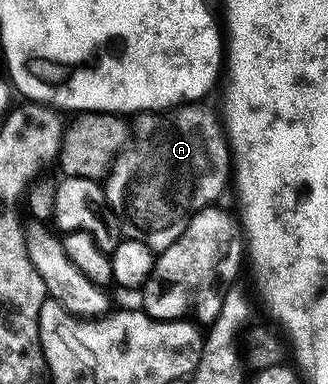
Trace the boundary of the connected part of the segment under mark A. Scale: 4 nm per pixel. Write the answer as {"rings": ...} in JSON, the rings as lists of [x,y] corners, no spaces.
{"rings":[[[203,102],[181,103],[177,106],[167,108],[163,111],[142,111],[135,116],[136,120],[131,120],[130,134],[127,143],[116,154],[116,159],[113,160],[108,169],[106,178],[103,180],[102,186],[104,196],[108,198],[108,210],[114,212],[116,221],[120,225],[121,232],[127,238],[134,241],[142,241],[154,253],[165,251],[170,245],[174,245],[174,241],[178,241],[178,237],[182,237],[182,233],[186,229],[186,225],[195,215],[201,211],[203,207],[213,206],[217,202],[216,199],[224,191],[224,186],[229,186],[230,183],[230,152],[228,150],[228,141],[224,134],[224,128],[221,120],[208,107],[203,107]]]}

